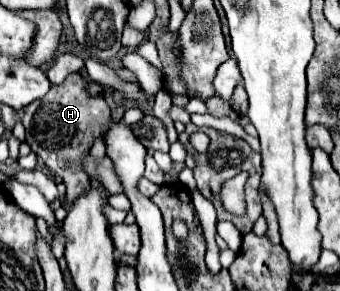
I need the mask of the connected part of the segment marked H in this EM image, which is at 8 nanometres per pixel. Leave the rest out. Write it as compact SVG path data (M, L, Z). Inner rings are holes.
M70 74L62 84L52 84L48 94L24 108L24 128L26 144L32 152L66 184L64 208L84 192L90 178L82 170L82 158L94 144L96 136L104 136L104 126L110 118L110 108L102 96L88 96L86 80L82 74Z

